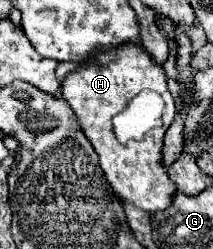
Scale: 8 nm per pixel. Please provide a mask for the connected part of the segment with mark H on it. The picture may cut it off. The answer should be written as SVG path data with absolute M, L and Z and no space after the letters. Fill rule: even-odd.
M123 44L117 50L99 52L89 56L83 68L79 68L73 74L67 74L61 82L61 94L73 108L81 130L93 144L95 152L99 154L99 164L113 186L115 194L123 202L131 202L139 210L153 216L155 212L163 212L171 206L171 200L175 196L175 182L169 178L167 168L163 164L161 148L163 148L163 134L171 126L173 114L175 114L175 100L171 92L167 90L167 78L159 64L151 60L151 56L139 48L137 44ZM141 90L155 90L165 100L165 116L163 126L157 130L151 130L151 134L145 136L141 142L127 142L121 144L113 132L113 116L123 112L133 96L137 96Z

